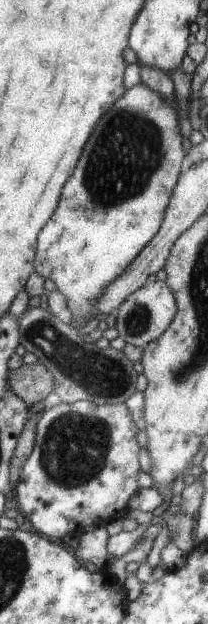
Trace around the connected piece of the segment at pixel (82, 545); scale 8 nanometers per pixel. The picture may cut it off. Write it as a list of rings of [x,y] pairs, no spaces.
[[[104,527],[86,528],[78,541],[74,557],[82,564],[93,563],[98,569],[109,568],[110,562],[106,560],[108,534]]]

